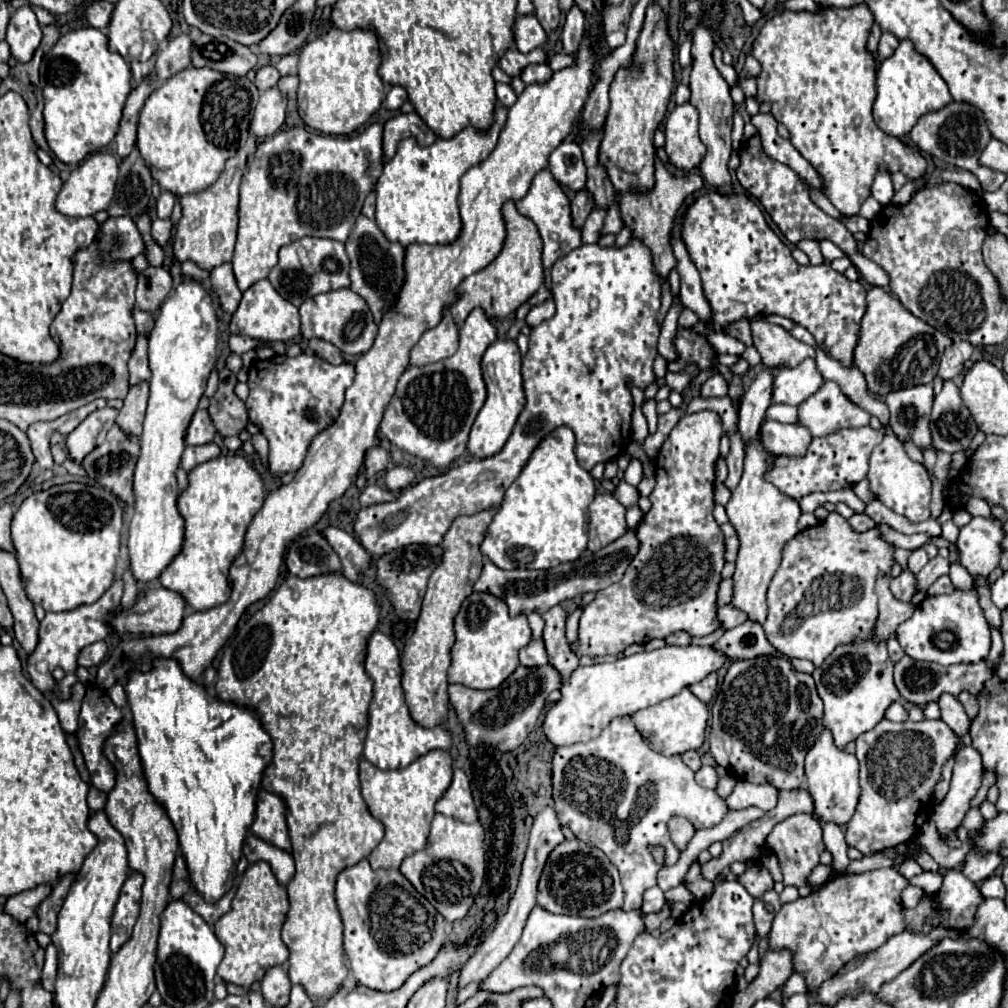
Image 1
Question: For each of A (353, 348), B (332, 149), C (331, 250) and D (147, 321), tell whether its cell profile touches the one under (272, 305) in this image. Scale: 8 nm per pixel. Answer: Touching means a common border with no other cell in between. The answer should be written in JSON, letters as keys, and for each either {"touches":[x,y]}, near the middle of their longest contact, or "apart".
{"A":{"touches":[300,322]},"B":{"touches":[254,283]},"C":{"touches":[281,295]},"D":"apart"}

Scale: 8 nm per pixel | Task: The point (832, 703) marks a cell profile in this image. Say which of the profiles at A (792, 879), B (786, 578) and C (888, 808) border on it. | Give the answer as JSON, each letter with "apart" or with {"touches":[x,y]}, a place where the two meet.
{"A":"apart","B":{"touches":[845,643]},"C":{"touches":[869,729]}}

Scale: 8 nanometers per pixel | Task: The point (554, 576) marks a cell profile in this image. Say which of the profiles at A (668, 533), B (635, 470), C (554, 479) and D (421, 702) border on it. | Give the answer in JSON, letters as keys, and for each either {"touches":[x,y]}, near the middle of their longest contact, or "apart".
{"A":{"touches":[628,565]},"B":"apart","C":{"touches":[534,568]},"D":{"touches":[479,576]}}

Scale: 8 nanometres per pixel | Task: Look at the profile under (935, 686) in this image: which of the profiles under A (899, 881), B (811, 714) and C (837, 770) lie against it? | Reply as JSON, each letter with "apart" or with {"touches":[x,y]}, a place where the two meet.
{"A":"apart","B":"apart","C":"apart"}

